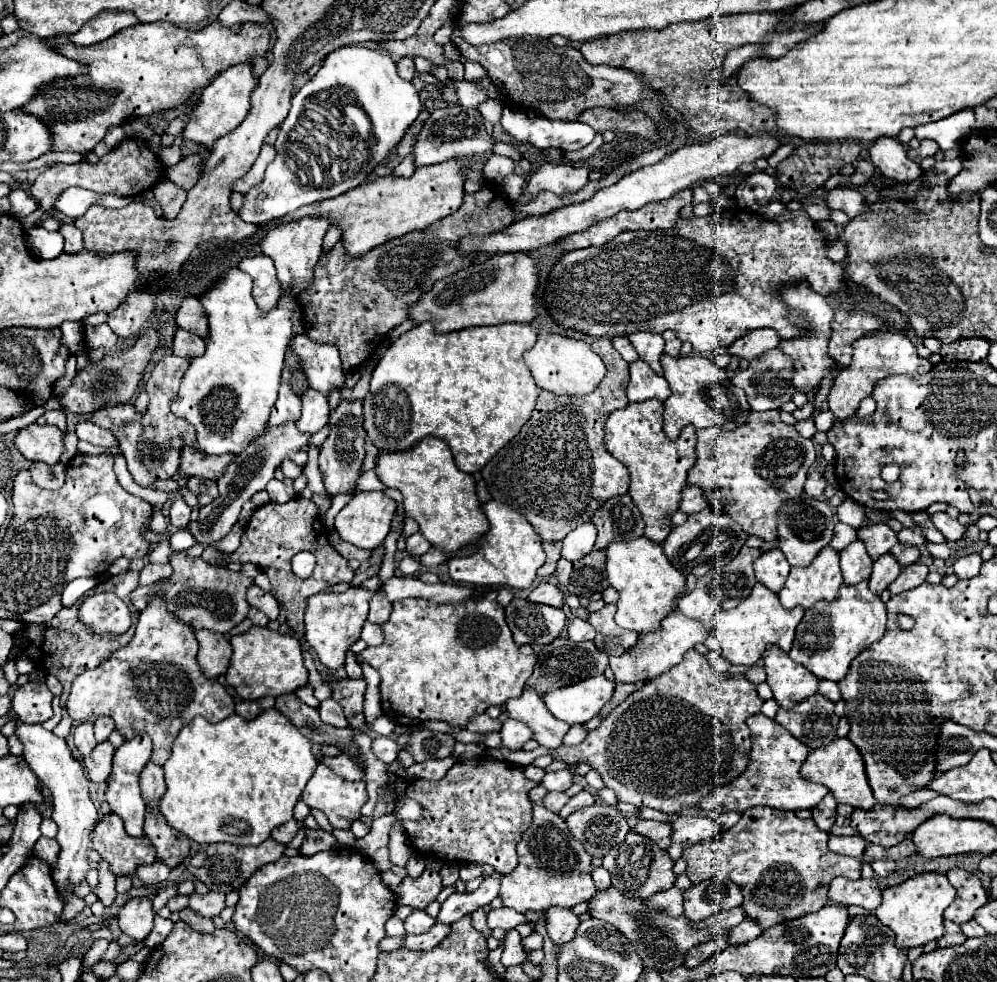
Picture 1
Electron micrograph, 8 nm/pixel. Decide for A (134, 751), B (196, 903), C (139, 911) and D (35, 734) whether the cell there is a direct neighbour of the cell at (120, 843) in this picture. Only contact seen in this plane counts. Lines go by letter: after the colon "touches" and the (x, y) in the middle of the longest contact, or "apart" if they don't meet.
A: touches (124, 826)
B: apart
C: apart
D: touches (92, 833)

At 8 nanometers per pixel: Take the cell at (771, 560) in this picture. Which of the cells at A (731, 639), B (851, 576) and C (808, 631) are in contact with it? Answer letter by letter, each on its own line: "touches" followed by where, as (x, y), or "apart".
A: touches (767, 586)
B: apart
C: apart

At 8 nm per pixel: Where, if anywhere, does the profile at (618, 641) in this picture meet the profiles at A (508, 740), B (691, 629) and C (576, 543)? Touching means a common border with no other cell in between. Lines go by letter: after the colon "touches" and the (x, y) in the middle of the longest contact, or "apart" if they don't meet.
A: apart
B: touches (617, 655)
C: apart

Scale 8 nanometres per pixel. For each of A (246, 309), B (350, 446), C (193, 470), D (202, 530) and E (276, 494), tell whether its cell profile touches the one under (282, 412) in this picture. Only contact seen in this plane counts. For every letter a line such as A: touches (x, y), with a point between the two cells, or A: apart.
A: touches (277, 395)
B: apart
C: apart
D: touches (282, 422)
E: apart

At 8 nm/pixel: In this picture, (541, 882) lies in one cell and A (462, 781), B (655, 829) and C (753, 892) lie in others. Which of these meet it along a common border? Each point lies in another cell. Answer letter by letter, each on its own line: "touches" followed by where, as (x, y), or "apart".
A: touches (521, 839)
B: apart
C: apart

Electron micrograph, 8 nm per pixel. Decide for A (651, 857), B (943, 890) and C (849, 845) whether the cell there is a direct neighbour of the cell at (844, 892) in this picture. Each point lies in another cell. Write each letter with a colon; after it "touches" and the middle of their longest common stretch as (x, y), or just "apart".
A: apart
B: touches (880, 900)
C: apart

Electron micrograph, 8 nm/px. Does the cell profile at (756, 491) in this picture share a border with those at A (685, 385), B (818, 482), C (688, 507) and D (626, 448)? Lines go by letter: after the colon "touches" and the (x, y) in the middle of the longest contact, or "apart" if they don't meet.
A: touches (724, 428)
B: touches (805, 481)
C: touches (702, 489)
D: touches (695, 456)

